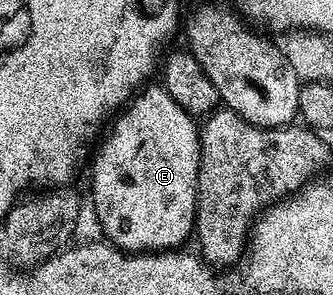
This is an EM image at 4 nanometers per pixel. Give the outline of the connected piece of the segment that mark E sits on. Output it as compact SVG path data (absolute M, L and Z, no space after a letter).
M162 84L154 85L147 85L135 94L109 123L104 137L97 143L98 155L90 166L90 198L94 201L94 214L106 233L103 234L105 241L127 252L177 249L196 230L194 210L198 206L200 126L184 108L180 108Z

